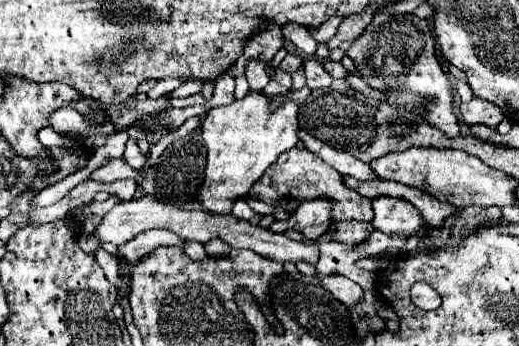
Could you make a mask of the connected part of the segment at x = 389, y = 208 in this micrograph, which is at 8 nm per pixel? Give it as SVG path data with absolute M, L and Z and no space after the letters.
M378 196L372 198L372 210L374 210L374 220L372 224L376 230L384 234L404 234L412 236L416 232L424 230L424 220L420 212L410 206L404 198L392 198L392 196Z

